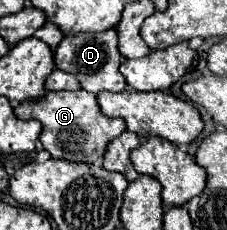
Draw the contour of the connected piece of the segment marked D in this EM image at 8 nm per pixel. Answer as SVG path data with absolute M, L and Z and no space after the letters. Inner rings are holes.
M115 28L99 32L99 34L65 34L53 56L55 66L59 70L75 74L81 82L81 88L91 94L97 94L101 90L123 92L127 88L127 82L125 82L123 74L119 72L121 54L119 54L117 44L119 44L119 36L117 36Z

